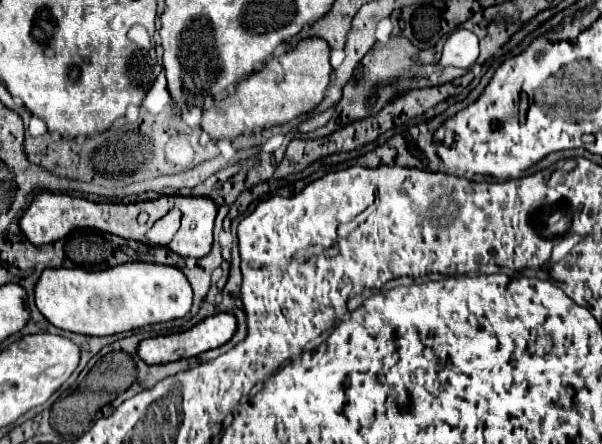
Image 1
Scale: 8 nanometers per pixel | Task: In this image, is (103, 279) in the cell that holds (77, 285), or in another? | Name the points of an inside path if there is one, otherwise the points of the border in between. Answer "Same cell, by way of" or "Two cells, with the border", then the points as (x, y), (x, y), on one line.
Same cell, by way of (90, 283)

